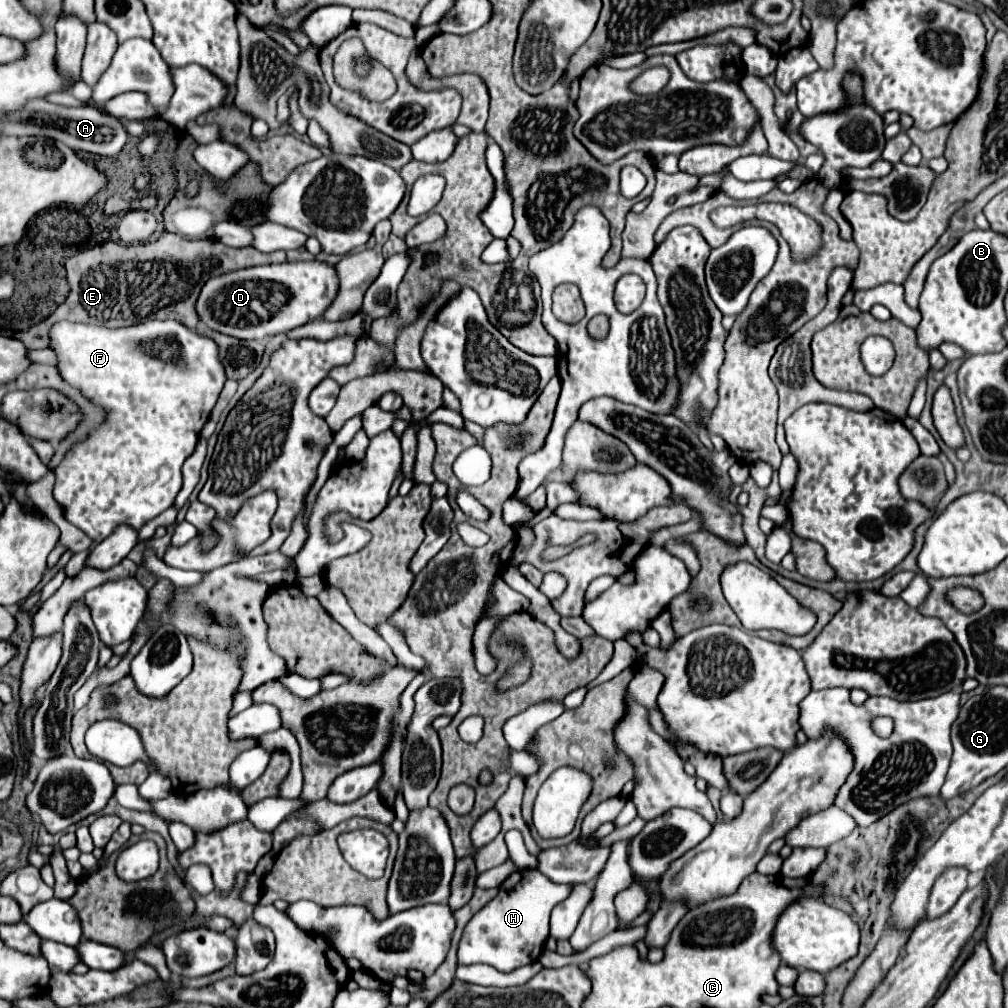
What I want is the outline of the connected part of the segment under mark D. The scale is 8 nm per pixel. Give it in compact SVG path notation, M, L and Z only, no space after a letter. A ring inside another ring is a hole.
M320 261L260 265L210 277L196 299L196 311L200 321L218 333L236 339L264 339L320 317L334 299L336 287L334 267Z

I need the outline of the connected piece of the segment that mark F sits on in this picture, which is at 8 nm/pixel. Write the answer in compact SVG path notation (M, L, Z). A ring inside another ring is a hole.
M150 319L146 323L138 323L132 327L120 327L120 329L108 329L108 327L98 327L98 325L86 325L86 323L72 323L72 321L58 321L50 327L50 349L56 353L56 369L60 373L60 377L74 389L78 389L88 401L92 401L94 405L102 407L106 411L104 421L100 423L100 427L96 427L94 431L90 431L86 435L86 439L76 441L68 453L64 455L62 463L54 469L56 473L56 485L54 485L54 499L60 503L62 511L64 511L64 519L70 521L74 527L82 529L90 539L94 539L96 543L104 541L108 535L114 533L114 529L118 525L130 525L132 529L140 531L140 527L144 523L148 523L150 519L154 519L156 515L160 515L164 509L168 509L180 487L182 487L182 463L192 455L196 441L198 441L198 433L206 423L206 417L210 415L222 385L226 381L226 375L222 371L222 363L218 363L218 347L214 347L212 339L206 339L198 333L194 333L192 329L186 329L182 323L174 323L174 321L156 321Z

